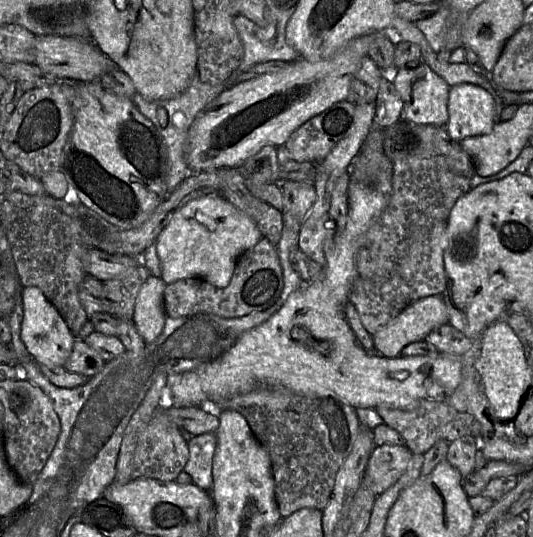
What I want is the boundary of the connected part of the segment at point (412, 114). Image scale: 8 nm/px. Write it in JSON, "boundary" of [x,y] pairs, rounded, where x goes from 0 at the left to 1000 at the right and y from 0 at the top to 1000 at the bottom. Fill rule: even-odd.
{"boundary":[[[799,117],[779,127],[735,128],[735,149],[756,190],[754,220],[779,231],[837,236],[841,227],[841,188],[844,160]]]}

